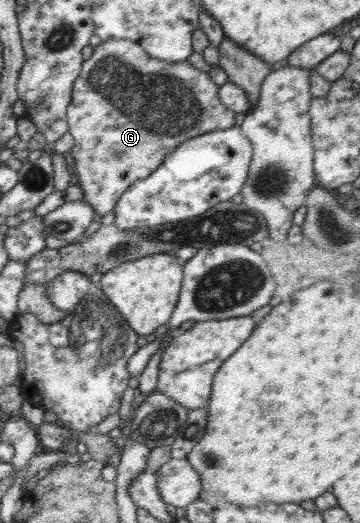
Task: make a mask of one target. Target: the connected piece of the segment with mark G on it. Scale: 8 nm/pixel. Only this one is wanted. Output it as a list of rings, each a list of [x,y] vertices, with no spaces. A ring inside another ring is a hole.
[[[110,38],[95,46],[91,58],[83,60],[80,76],[74,82],[71,100],[67,107],[67,126],[70,134],[74,137],[71,162],[73,163],[74,178],[78,180],[77,185],[83,190],[83,201],[94,209],[94,213],[101,216],[107,215],[113,211],[118,199],[131,184],[148,178],[158,168],[158,165],[164,163],[167,155],[171,154],[180,144],[208,131],[226,130],[235,127],[235,114],[220,102],[219,90],[220,88],[213,82],[208,73],[192,67],[187,60],[168,62],[159,58],[152,58],[137,42],[125,38]]]

